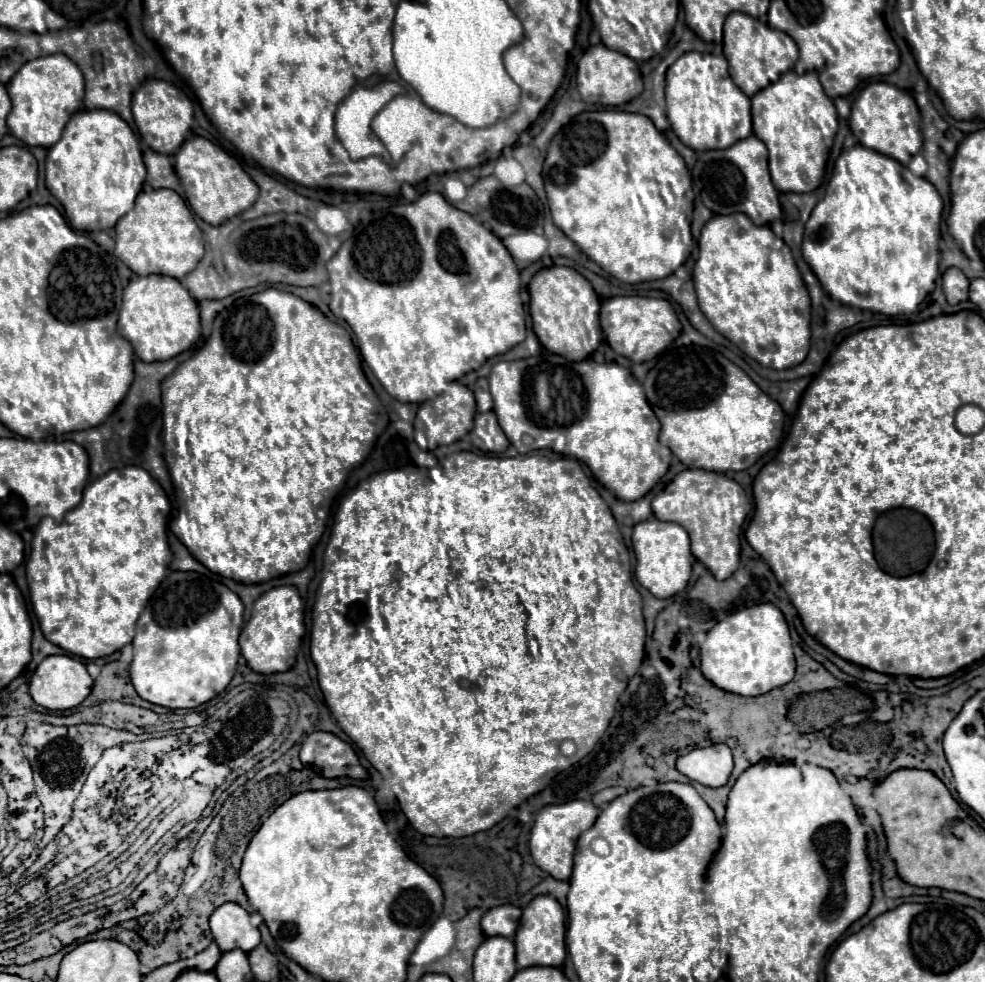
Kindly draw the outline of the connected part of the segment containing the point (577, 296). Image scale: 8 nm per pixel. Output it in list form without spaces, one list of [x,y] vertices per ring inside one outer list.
[[[548,266],[530,280],[528,290],[534,332],[546,350],[570,362],[586,360],[595,352],[603,340],[599,323],[601,301],[582,274],[566,266]]]

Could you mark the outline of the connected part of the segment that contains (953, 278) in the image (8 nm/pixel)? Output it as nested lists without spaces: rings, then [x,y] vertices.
[[[948,268],[942,276],[944,284],[942,284],[942,290],[944,290],[944,296],[950,304],[958,304],[958,302],[964,302],[968,300],[968,278],[964,276],[962,270],[958,268]]]

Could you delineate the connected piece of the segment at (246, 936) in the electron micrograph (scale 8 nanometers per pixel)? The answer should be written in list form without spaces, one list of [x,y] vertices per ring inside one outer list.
[[[226,902],[214,910],[210,916],[210,930],[222,952],[234,948],[250,952],[260,944],[260,932],[250,924],[250,914],[234,902]]]

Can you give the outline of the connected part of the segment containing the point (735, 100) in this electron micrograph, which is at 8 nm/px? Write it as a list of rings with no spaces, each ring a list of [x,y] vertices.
[[[686,52],[666,70],[666,114],[672,130],[692,150],[728,148],[752,134],[750,98],[730,80],[722,56]]]

